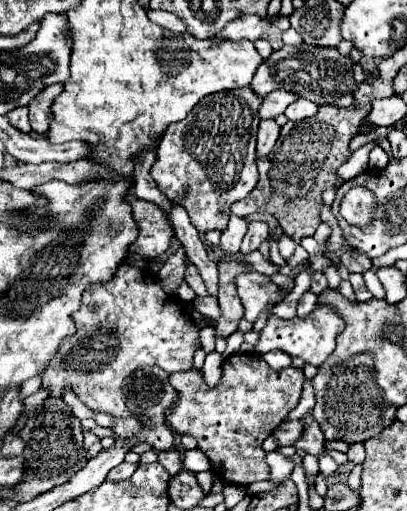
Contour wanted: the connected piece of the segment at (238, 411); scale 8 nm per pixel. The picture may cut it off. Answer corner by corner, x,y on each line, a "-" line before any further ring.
257,352
233,354
225,360
221,380
213,388
203,380
203,372
195,368
169,374
169,382
177,390
177,400
165,410
165,420
179,434
187,432
197,440
197,448
207,454
217,478
237,486
269,480
261,444
297,406
305,382
301,368
273,370

